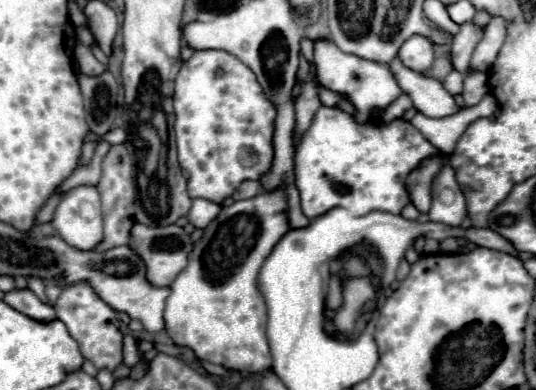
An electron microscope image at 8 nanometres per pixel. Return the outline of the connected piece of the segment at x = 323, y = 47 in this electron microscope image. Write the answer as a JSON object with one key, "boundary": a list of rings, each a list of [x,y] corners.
{"boundary":[[[318,39],[314,43],[314,63],[318,65],[318,81],[322,87],[328,87],[334,93],[340,93],[348,97],[358,109],[356,121],[366,123],[368,117],[374,117],[376,107],[386,109],[396,97],[400,97],[402,89],[398,89],[398,83],[394,81],[392,73],[386,69],[386,65],[378,65],[374,61],[362,61],[358,57],[350,57],[348,53],[342,53],[334,41],[330,39]]]}

